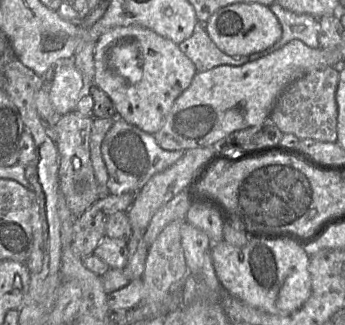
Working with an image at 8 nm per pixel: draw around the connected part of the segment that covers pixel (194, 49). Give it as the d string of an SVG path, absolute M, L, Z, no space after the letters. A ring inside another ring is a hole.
M203 25L190 38L179 44L180 50L195 64L197 72L205 72L220 65L241 66L249 56L230 56L212 41Z

